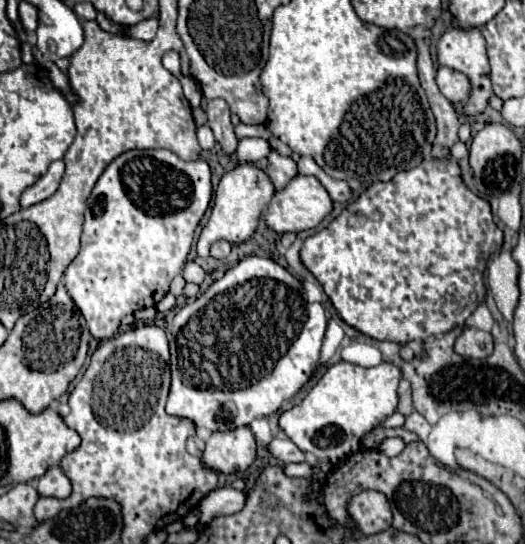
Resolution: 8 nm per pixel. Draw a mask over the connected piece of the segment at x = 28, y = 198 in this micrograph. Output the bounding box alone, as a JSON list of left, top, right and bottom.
[20,161,64,207]

